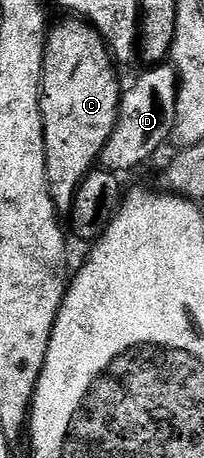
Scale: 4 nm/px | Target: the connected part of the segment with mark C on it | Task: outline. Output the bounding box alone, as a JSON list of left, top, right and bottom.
[41,17,123,212]

